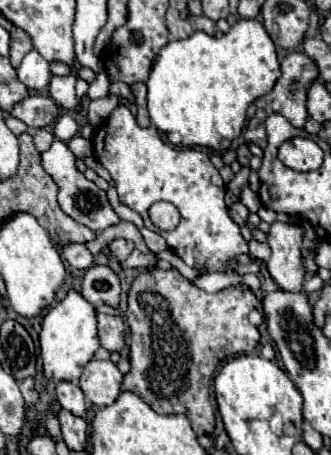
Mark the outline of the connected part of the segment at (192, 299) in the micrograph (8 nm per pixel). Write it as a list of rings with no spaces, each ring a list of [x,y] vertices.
[[[175,268],[141,272],[129,290],[131,370],[125,374],[123,390],[135,392],[159,414],[185,412],[197,436],[211,436],[215,428],[215,408],[209,400],[211,378],[225,358],[255,352],[259,330],[247,316],[257,304],[255,294],[239,286],[205,294]]]

